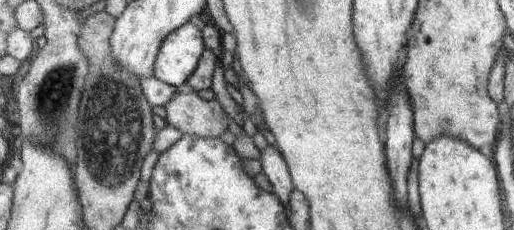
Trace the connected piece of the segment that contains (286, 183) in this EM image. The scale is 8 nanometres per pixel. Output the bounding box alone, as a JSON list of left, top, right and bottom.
[261,145,294,206]

